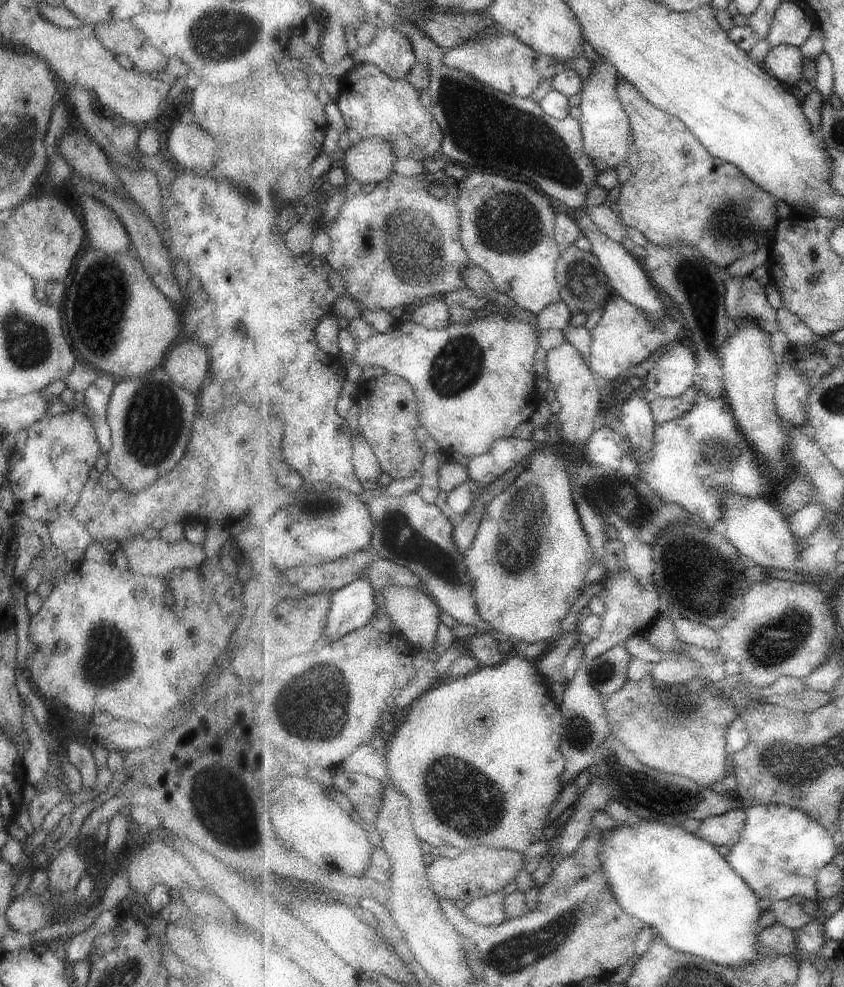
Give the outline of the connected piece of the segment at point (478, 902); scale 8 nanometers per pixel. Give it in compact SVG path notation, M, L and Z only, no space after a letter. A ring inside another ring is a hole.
M500 891L476 899L467 904L463 914L468 920L485 927L505 924L509 920L505 906L508 894L507 891Z

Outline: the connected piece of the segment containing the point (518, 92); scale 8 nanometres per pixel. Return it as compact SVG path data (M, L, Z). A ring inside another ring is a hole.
M489 30L487 36L475 38L471 42L465 42L457 48L445 50L444 64L449 68L455 68L459 72L465 72L473 76L475 80L487 84L491 88L499 90L507 95L517 97L531 97L533 90L542 82L553 82L557 74L563 72L563 66L553 56L540 54L536 49L531 48L521 41L519 36L507 33L504 30Z

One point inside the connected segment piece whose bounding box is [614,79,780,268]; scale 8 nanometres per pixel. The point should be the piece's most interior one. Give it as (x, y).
(677, 185)

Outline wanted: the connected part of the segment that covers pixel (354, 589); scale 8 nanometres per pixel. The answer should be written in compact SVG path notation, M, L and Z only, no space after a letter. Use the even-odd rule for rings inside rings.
M369 578L358 579L331 596L329 620L323 634L328 640L340 640L367 626L371 620L377 620L382 612L376 590Z

